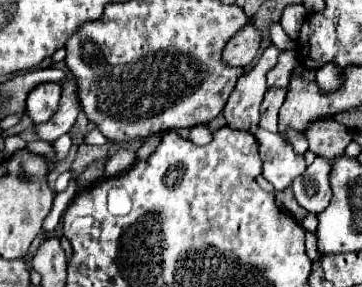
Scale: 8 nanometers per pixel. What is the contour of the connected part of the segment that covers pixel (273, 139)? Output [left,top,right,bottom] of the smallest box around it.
[256,128,306,192]

